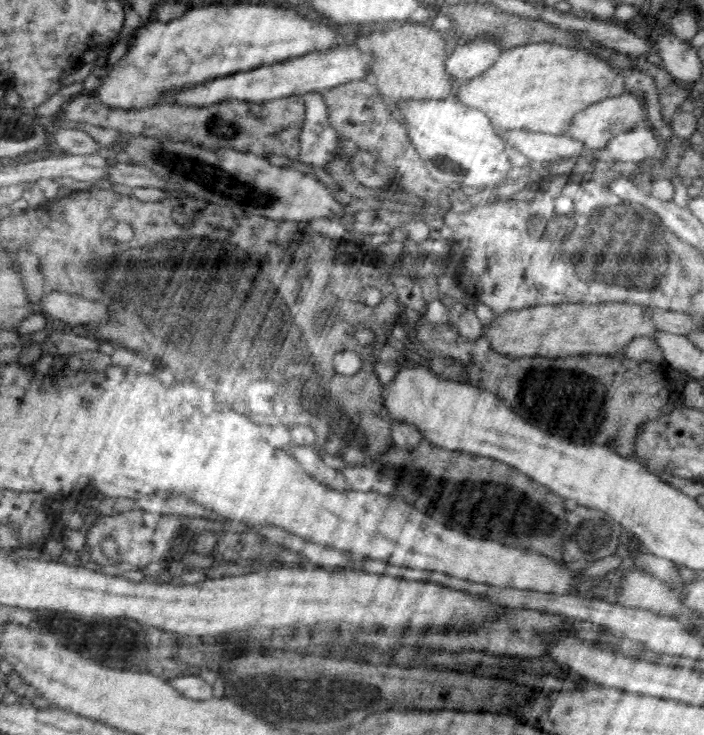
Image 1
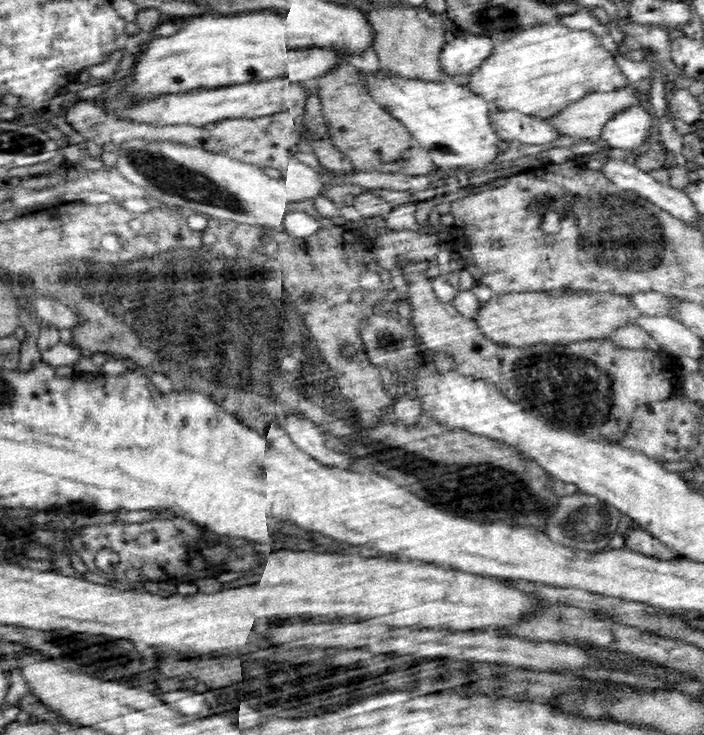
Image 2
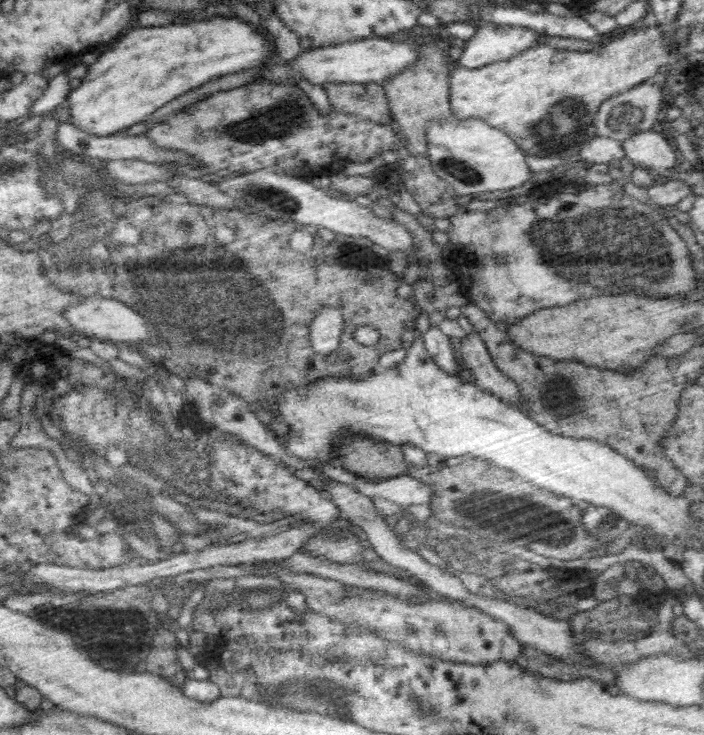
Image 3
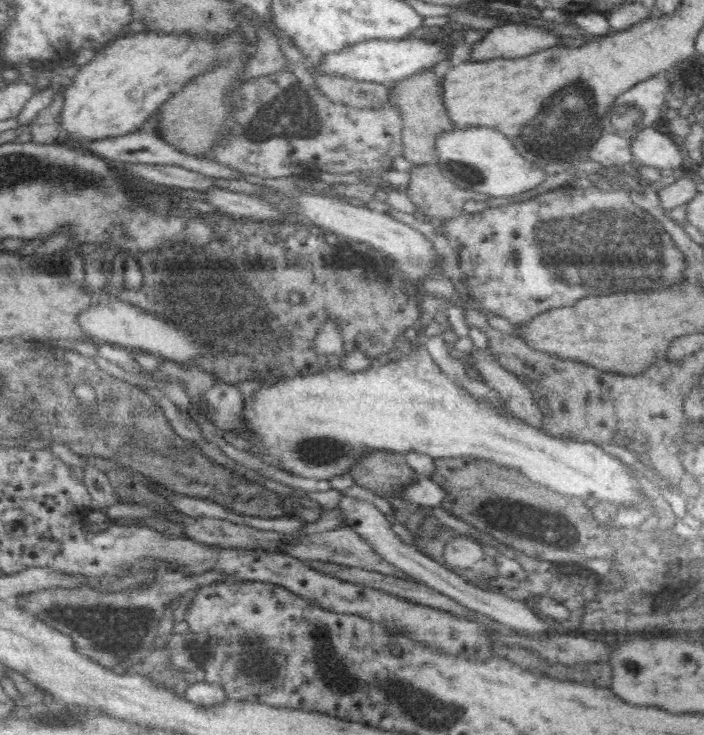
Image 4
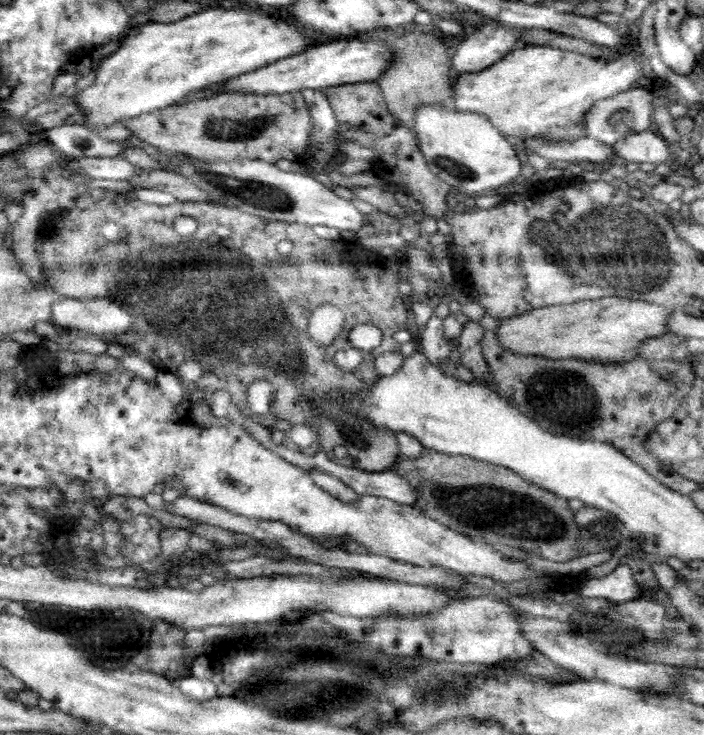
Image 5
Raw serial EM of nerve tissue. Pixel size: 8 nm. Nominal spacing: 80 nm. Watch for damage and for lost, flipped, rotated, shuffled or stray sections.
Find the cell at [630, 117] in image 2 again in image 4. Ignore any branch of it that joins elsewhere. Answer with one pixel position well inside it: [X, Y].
[652, 147]

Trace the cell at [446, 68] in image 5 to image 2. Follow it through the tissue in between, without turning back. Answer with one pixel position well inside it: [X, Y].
[409, 41]

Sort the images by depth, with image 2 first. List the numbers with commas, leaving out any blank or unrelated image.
2, 1, 5, 3, 4

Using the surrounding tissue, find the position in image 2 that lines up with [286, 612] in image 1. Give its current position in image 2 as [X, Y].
[287, 599]

